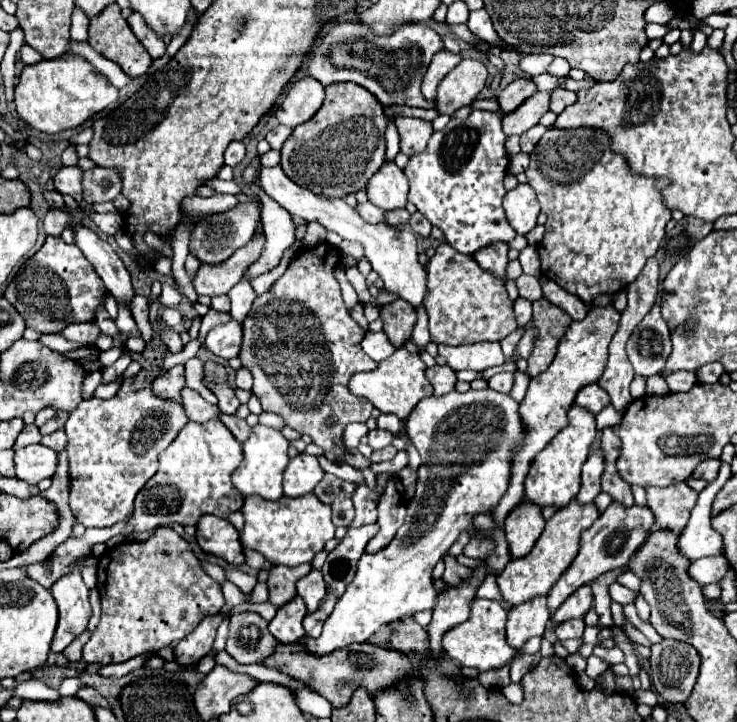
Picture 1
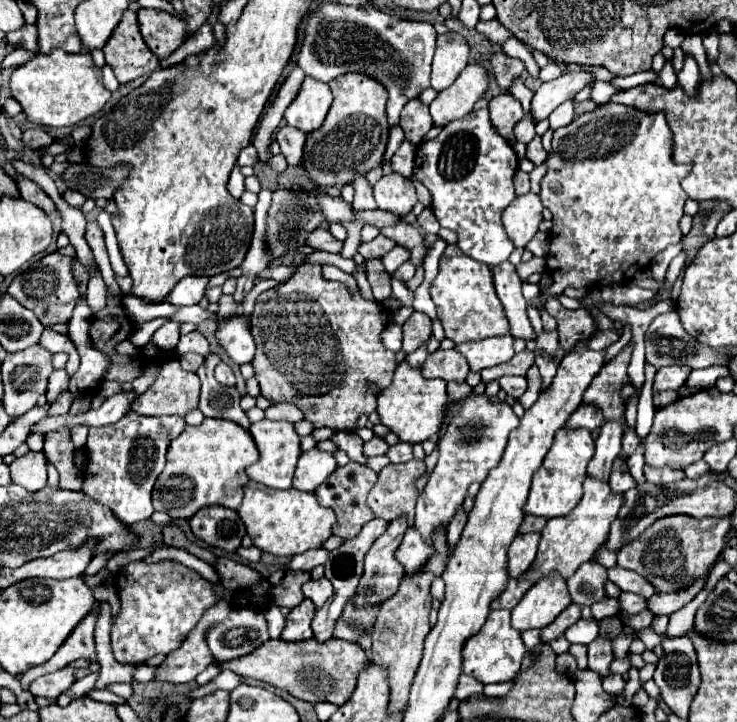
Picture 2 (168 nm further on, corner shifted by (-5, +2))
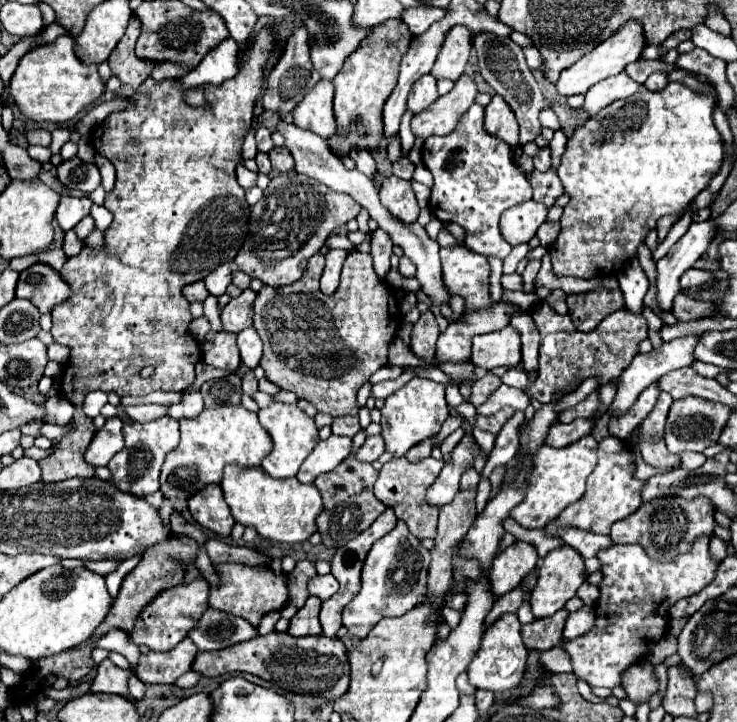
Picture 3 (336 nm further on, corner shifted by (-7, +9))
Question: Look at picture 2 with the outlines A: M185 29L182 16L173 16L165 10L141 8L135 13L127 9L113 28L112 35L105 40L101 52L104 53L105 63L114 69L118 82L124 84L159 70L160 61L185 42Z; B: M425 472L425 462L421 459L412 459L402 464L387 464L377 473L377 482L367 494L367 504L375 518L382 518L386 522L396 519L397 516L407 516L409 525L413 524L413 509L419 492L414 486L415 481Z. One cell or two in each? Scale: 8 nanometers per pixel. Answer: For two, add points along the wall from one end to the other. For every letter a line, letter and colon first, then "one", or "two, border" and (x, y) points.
A: two, border (137, 13), (136, 24), (141, 37), (159, 61)
B: one

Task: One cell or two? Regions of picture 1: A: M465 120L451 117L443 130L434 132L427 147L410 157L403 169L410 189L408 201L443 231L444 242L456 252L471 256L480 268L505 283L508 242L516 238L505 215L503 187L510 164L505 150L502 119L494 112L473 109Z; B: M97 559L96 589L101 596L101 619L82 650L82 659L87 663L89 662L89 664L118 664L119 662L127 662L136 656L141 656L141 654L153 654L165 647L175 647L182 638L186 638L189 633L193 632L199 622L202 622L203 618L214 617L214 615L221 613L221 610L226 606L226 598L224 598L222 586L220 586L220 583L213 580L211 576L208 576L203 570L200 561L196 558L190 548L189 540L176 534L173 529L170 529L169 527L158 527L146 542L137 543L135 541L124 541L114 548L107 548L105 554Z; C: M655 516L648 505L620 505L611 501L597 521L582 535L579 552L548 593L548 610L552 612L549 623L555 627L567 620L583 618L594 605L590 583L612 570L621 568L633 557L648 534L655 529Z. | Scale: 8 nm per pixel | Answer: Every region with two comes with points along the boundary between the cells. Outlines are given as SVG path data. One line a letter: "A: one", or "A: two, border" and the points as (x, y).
A: two, border (507, 244), (503, 242), (493, 243), (479, 249), (472, 257)
B: one
C: two, border (589, 585), (581, 585), (552, 613)

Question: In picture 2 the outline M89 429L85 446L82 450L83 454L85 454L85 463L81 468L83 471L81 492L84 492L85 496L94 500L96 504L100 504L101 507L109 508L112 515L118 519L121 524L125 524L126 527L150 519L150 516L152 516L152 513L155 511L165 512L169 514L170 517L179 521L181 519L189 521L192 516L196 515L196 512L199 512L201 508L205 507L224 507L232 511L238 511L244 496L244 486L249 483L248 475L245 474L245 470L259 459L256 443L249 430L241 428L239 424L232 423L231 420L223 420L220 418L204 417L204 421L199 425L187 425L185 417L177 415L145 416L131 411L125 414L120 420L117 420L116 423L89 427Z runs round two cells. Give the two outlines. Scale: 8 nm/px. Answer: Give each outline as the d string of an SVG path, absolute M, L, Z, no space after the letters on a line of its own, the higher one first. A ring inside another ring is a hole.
M131 411L116 423L89 427L82 450L85 463L81 468L81 492L101 507L109 508L112 515L126 527L150 519L155 512L151 498L154 483L165 468L170 443L185 426L185 417L145 416Z
M204 417L204 421L199 425L185 426L182 433L170 443L166 453L165 468L152 489L153 508L179 521L181 519L189 521L196 512L205 507L224 507L238 511L244 496L244 486L249 483L245 470L258 459L259 452L249 430L241 428L231 420Z

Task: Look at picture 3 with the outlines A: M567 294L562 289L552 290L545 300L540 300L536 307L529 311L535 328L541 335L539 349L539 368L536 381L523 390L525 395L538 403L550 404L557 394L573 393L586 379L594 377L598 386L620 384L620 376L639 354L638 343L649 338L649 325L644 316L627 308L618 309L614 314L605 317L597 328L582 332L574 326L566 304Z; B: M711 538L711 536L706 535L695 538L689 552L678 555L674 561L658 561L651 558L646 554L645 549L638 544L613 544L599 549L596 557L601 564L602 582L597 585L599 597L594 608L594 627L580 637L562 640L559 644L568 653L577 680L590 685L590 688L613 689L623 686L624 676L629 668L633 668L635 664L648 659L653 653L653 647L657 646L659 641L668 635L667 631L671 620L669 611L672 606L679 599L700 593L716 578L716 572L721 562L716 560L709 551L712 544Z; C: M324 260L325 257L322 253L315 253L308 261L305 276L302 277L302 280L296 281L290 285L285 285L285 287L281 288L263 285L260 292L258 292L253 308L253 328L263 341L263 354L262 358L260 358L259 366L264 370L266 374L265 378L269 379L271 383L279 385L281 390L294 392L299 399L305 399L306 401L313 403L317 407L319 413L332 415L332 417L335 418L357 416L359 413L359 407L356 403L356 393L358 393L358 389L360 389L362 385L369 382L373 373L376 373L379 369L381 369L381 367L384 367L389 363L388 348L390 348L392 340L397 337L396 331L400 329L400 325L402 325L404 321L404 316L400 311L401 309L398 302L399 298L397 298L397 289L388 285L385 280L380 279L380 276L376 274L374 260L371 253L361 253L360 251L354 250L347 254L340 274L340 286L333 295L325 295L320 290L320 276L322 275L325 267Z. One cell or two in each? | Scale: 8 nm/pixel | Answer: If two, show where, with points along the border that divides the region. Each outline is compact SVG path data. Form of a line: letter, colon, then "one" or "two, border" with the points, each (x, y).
A: two, border (545, 299), (559, 313), (568, 314)
B: one
C: one

